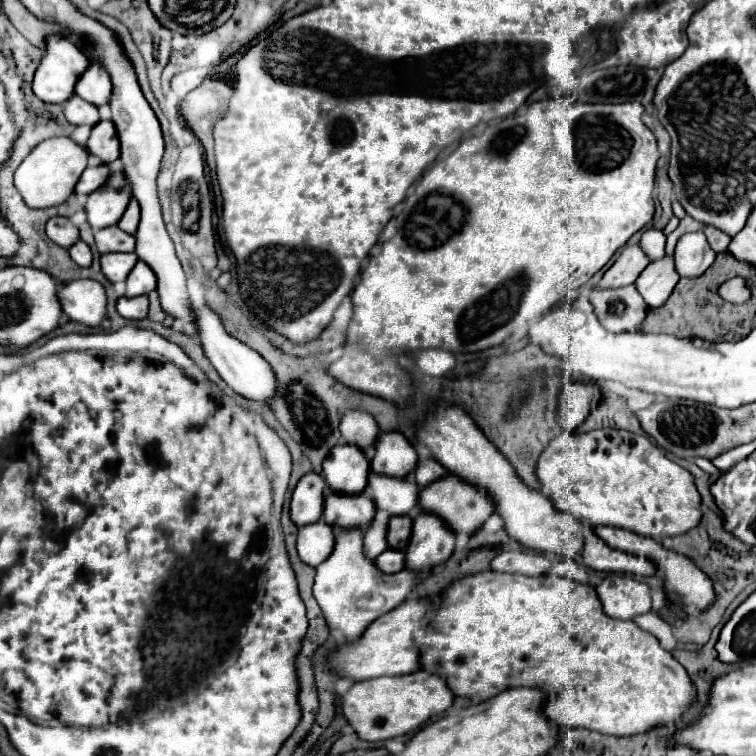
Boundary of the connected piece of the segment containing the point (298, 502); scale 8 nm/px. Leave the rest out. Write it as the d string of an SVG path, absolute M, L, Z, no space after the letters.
M310 472L300 478L290 504L290 518L298 528L306 524L314 524L318 522L318 518L322 518L324 490L326 490L326 482L320 474Z

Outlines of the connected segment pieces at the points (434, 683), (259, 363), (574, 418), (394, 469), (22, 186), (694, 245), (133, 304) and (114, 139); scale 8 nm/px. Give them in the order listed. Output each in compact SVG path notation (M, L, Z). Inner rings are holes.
M418 670L406 676L382 676L366 682L356 682L342 696L342 712L362 740L378 742L418 730L432 716L446 712L452 706L452 702L454 694L450 692L442 676Z
M196 306L196 318L198 318L196 320L198 322L198 336L200 336L200 344L204 348L204 354L214 364L214 368L218 370L222 380L236 394L268 406L274 400L276 390L278 390L278 378L274 378L274 370L270 368L270 364L266 364L266 360L262 360L262 356L258 356L258 352L254 352L252 348L244 346L242 342L238 342L236 338L226 334L218 314L214 314L210 308Z
M566 382L560 392L560 426L564 430L576 430L598 396L600 392L592 384Z
M388 432L378 438L376 456L370 462L372 472L392 478L406 478L414 472L416 464L418 454L400 432Z
M56 136L38 144L18 166L14 174L14 186L22 194L24 202L32 208L50 208L66 202L66 198L74 192L74 186L88 166L88 152L78 146L72 138Z
M688 232L676 242L674 260L680 276L696 278L704 274L714 262L714 258L716 258L716 252L710 248L702 232Z
M122 296L116 304L120 316L128 320L144 320L148 316L148 296L136 296L136 298L126 298Z
M106 120L98 122L92 128L92 134L88 138L86 148L88 148L90 154L98 156L102 160L102 164L114 162L120 156L120 144L118 144L118 136L116 136L114 124L106 122Z

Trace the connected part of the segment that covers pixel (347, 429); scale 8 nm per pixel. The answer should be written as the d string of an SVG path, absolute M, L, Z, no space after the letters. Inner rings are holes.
M362 410L346 412L340 422L340 432L342 432L344 442L362 448L362 452L366 454L372 454L374 442L380 436L380 428L376 420Z

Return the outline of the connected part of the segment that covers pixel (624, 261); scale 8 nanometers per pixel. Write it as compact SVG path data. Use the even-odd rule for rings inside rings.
M628 244L622 248L616 262L606 270L604 278L600 280L600 288L620 288L636 282L640 272L650 264L646 252L642 252L640 244Z

